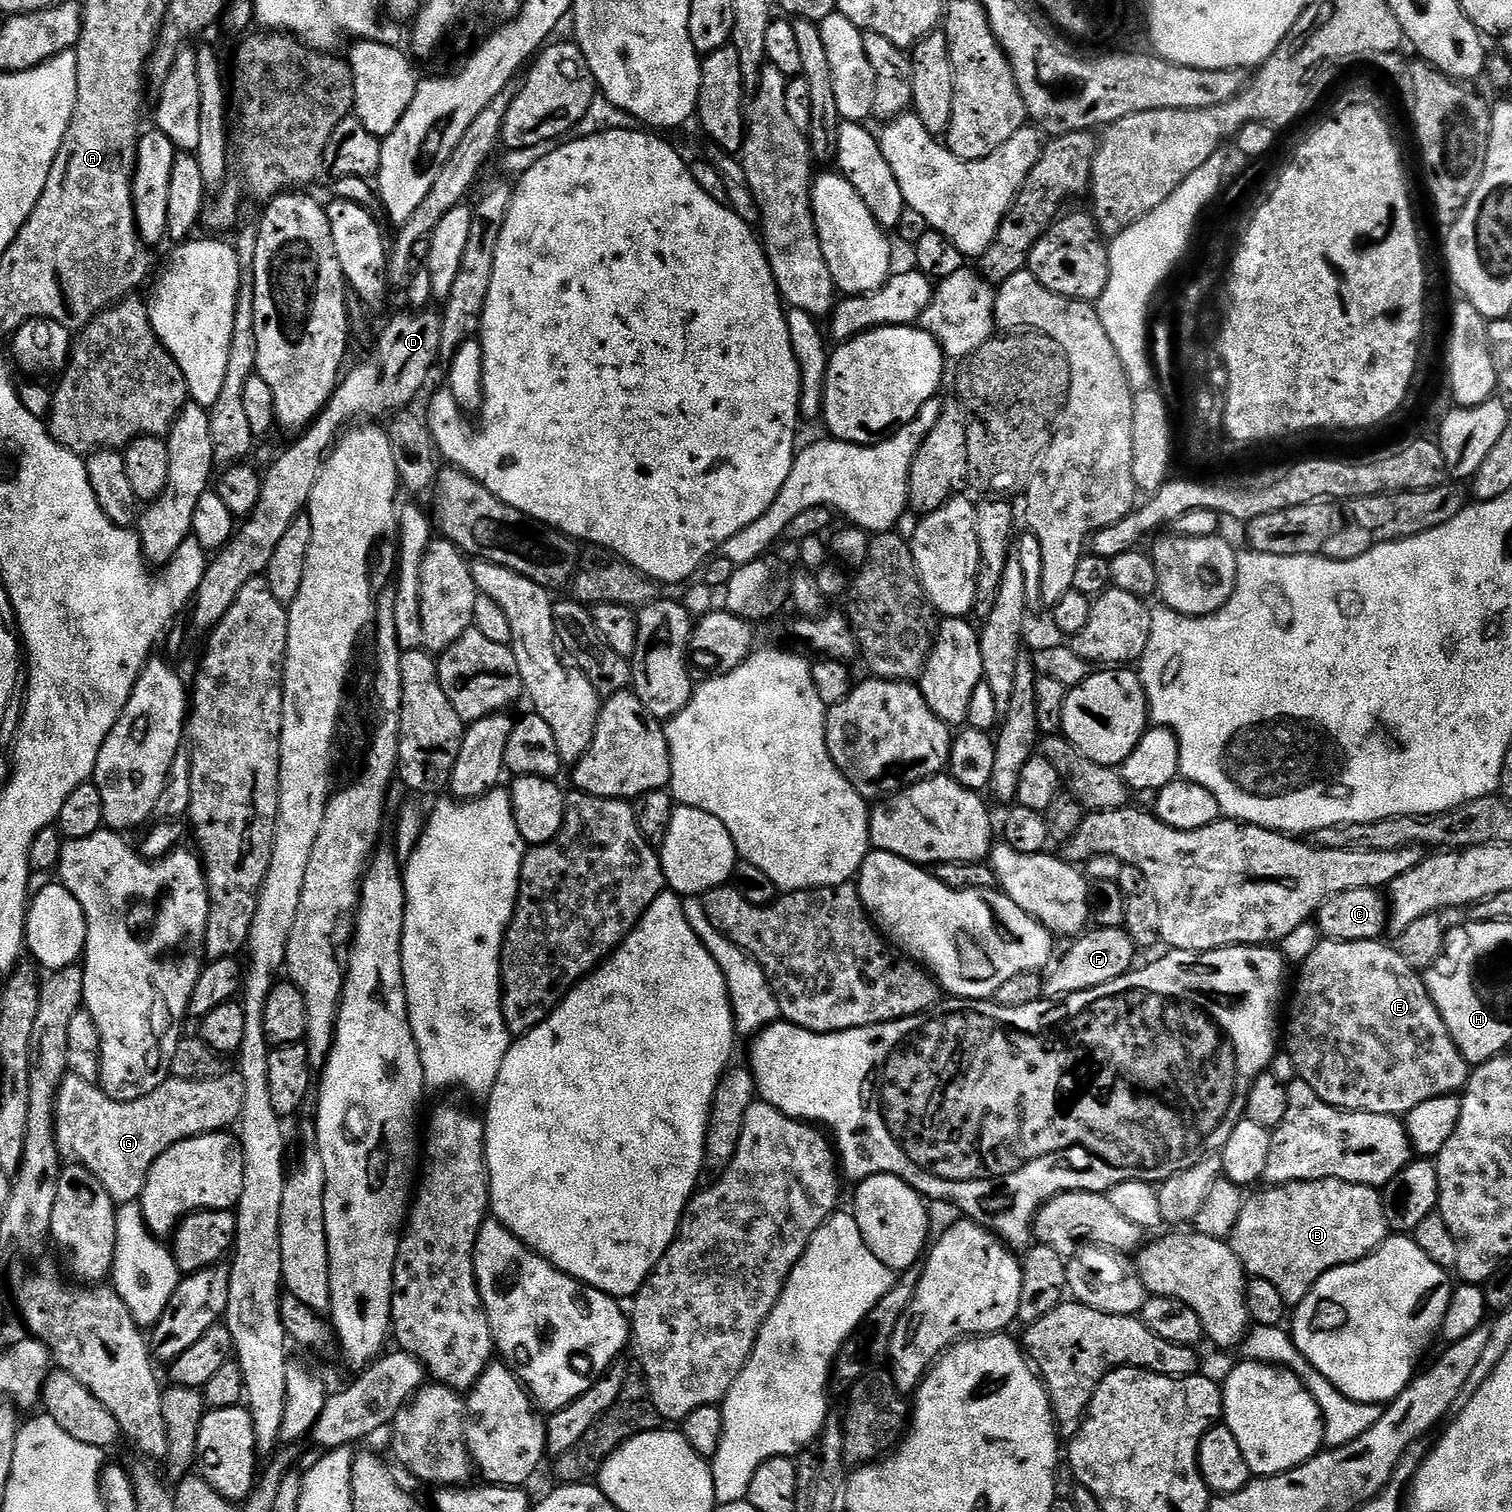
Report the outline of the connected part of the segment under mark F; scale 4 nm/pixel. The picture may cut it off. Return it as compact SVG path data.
M1093 927L1085 931L1079 938L1073 939L1068 953L1055 961L1054 967L1043 977L1043 995L1048 998L1063 998L1073 992L1085 992L1094 986L1106 986L1106 982L1114 982L1114 978L1122 978L1127 972L1133 971L1137 963L1138 947L1130 934L1123 927Z

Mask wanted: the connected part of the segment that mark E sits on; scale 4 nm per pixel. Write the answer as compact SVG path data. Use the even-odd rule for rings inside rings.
M1321 939L1318 946L1314 946L1314 950L1309 956L1305 956L1299 965L1300 977L1296 980L1296 993L1292 996L1292 1005L1288 1008L1288 1045L1286 1051L1288 1057L1294 1062L1296 1074L1299 1079L1306 1082L1306 1086L1310 1086L1310 1090L1314 1090L1314 1094L1318 1094L1318 1098L1322 1098L1322 1102L1326 1102L1335 1108L1341 1108L1347 1112L1369 1112L1370 1114L1386 1114L1387 1116L1405 1117L1410 1110L1414 1110L1414 1106L1418 1106L1421 1102L1426 1102L1426 1098L1434 1098L1435 1096L1451 1096L1459 1093L1464 1085L1468 1083L1470 1075L1470 1065L1464 1061L1464 1055L1458 1050L1458 1046L1454 1042L1454 1038L1450 1038L1450 1032L1446 1030L1446 1024L1442 1022L1442 1014L1438 1014L1438 1010L1434 1006L1434 1002L1430 998L1428 991L1424 986L1423 975L1417 969L1410 966L1410 962L1406 962L1406 958L1402 958L1402 954L1392 945L1384 944L1380 940L1363 940L1362 942L1342 942L1341 940Z

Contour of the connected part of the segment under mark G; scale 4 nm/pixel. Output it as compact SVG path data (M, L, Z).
M236 1070L225 1071L223 1076L216 1076L212 1080L177 1080L175 1078L169 1078L162 1082L162 1086L158 1086L158 1090L154 1090L134 1102L118 1102L117 1100L111 1100L96 1084L82 1082L82 1078L69 1074L61 1081L60 1093L56 1096L56 1145L58 1146L61 1157L63 1157L65 1161L81 1164L86 1170L90 1170L90 1174L94 1174L98 1178L98 1182L102 1182L102 1186L106 1186L110 1198L115 1200L117 1205L131 1204L139 1201L142 1190L144 1189L144 1183L148 1177L150 1166L163 1152L170 1150L170 1146L174 1146L183 1140L189 1140L195 1136L205 1136L211 1132L223 1132L231 1129L233 1125L239 1121L241 1110L242 1078L240 1077L239 1071Z

